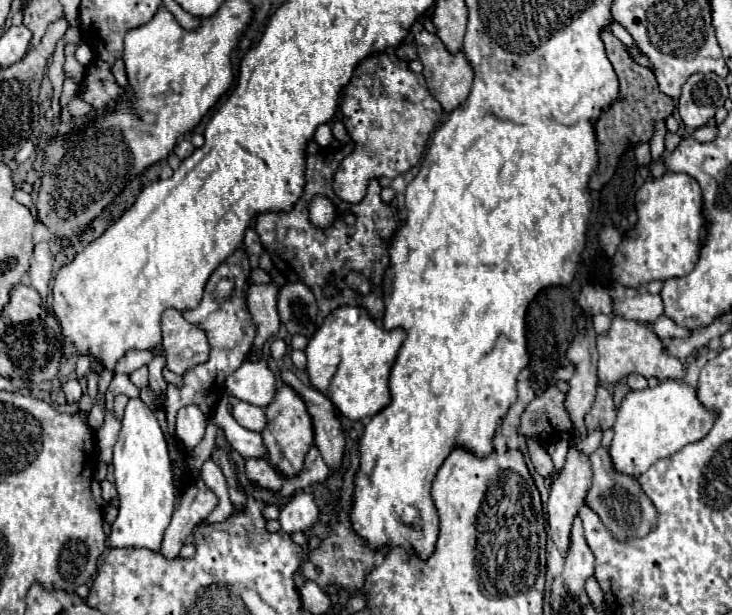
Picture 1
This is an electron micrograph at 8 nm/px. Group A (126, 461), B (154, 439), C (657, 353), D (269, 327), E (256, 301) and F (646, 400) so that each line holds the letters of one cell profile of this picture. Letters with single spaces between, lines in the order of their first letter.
A B
C
D E
F

